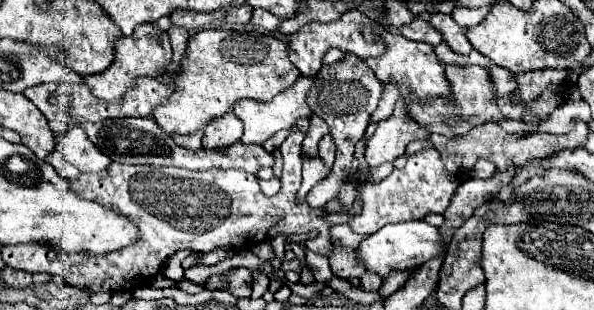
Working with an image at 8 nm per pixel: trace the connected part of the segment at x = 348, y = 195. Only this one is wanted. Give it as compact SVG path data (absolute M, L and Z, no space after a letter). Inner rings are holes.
M425 148L425 150L419 150L417 154L411 154L407 160L407 166L401 170L395 168L385 180L381 180L381 184L365 182L361 186L355 186L355 184L345 182L345 186L341 186L339 200L345 204L345 212L347 212L353 204L353 200L357 196L361 198L363 212L359 216L355 216L353 220L349 220L349 226L353 228L353 232L367 236L391 222L423 220L431 212L443 214L459 184L461 184L461 178L445 170L439 152L433 148Z

